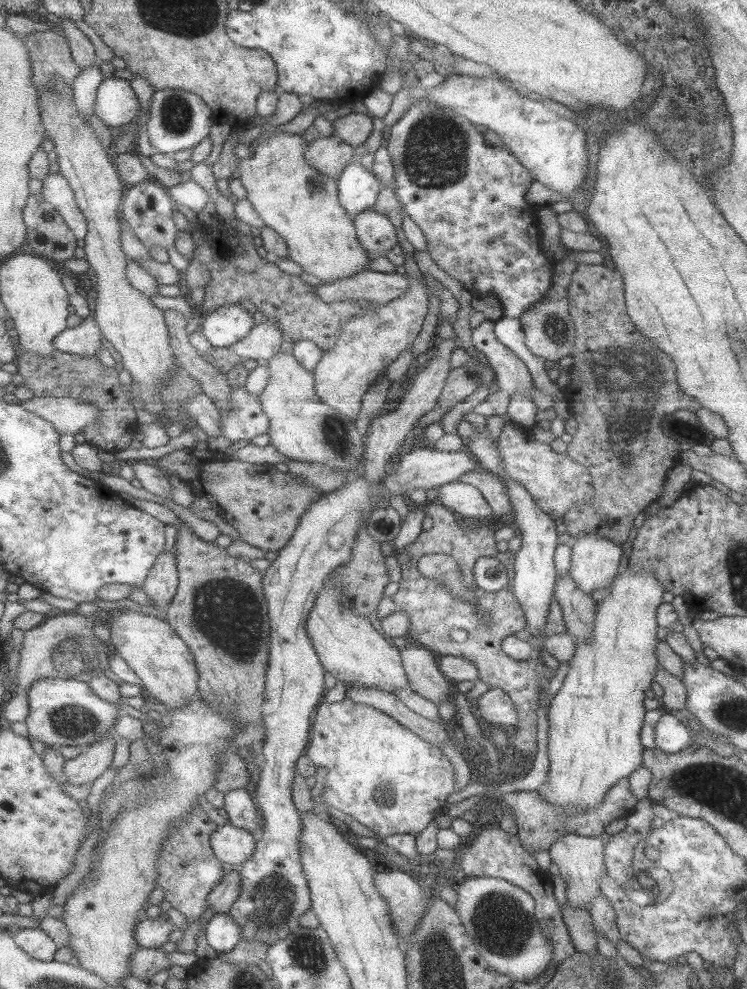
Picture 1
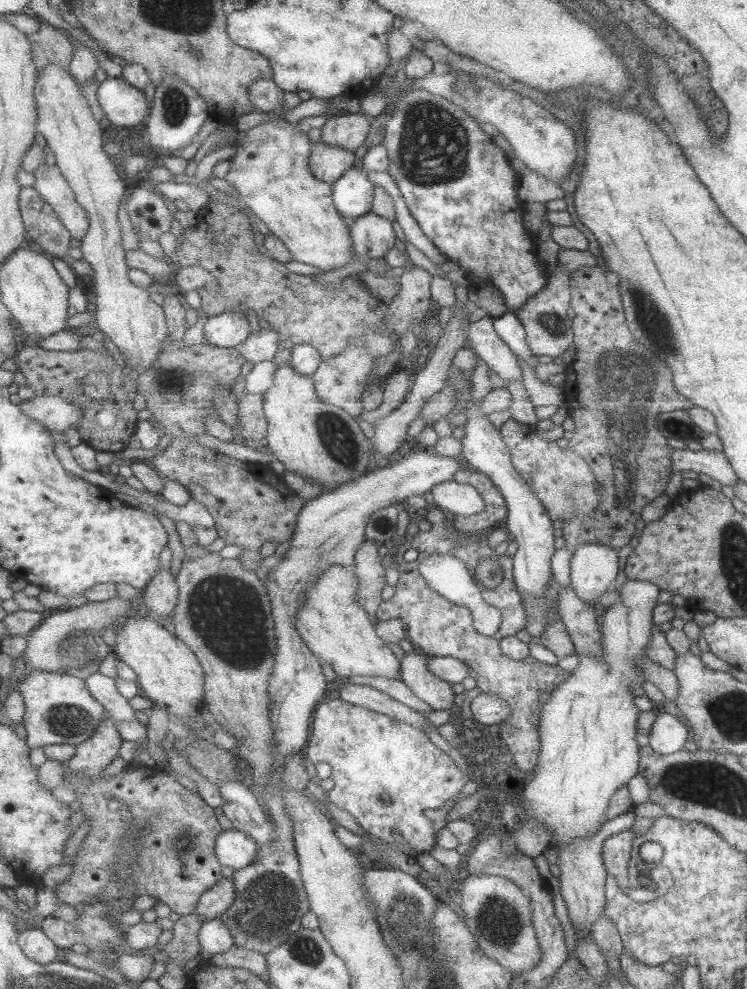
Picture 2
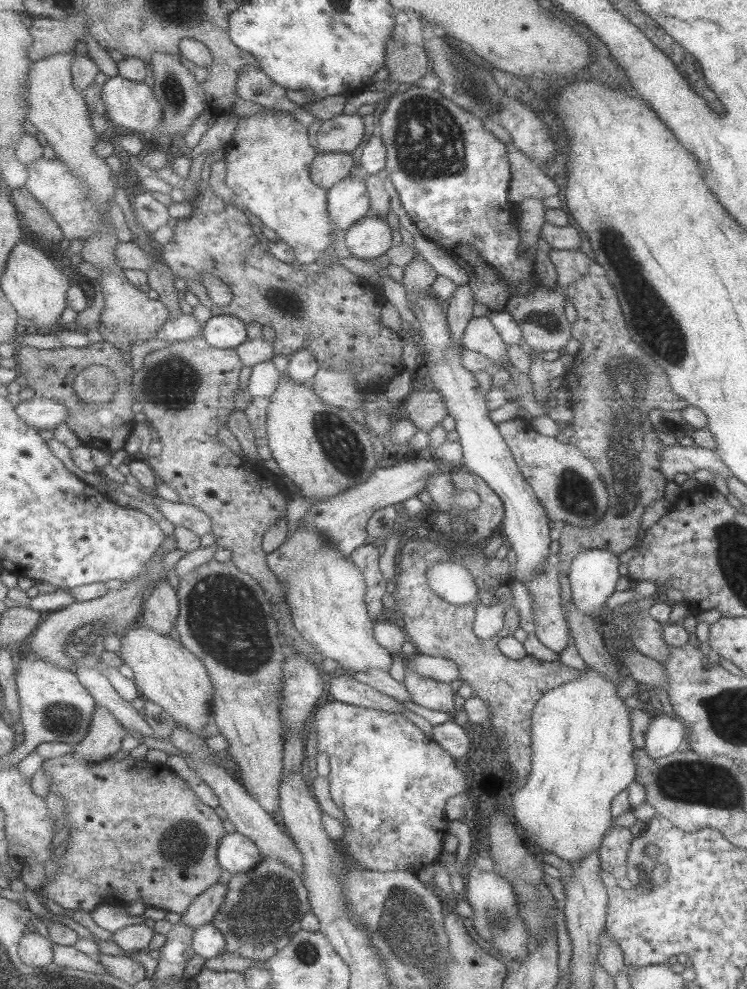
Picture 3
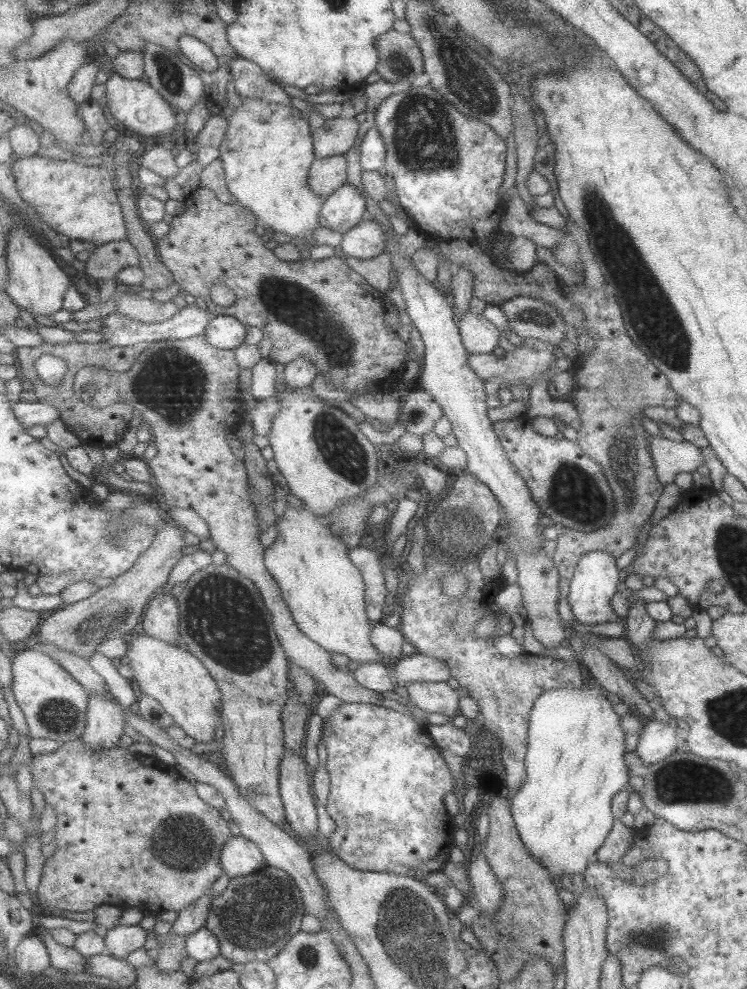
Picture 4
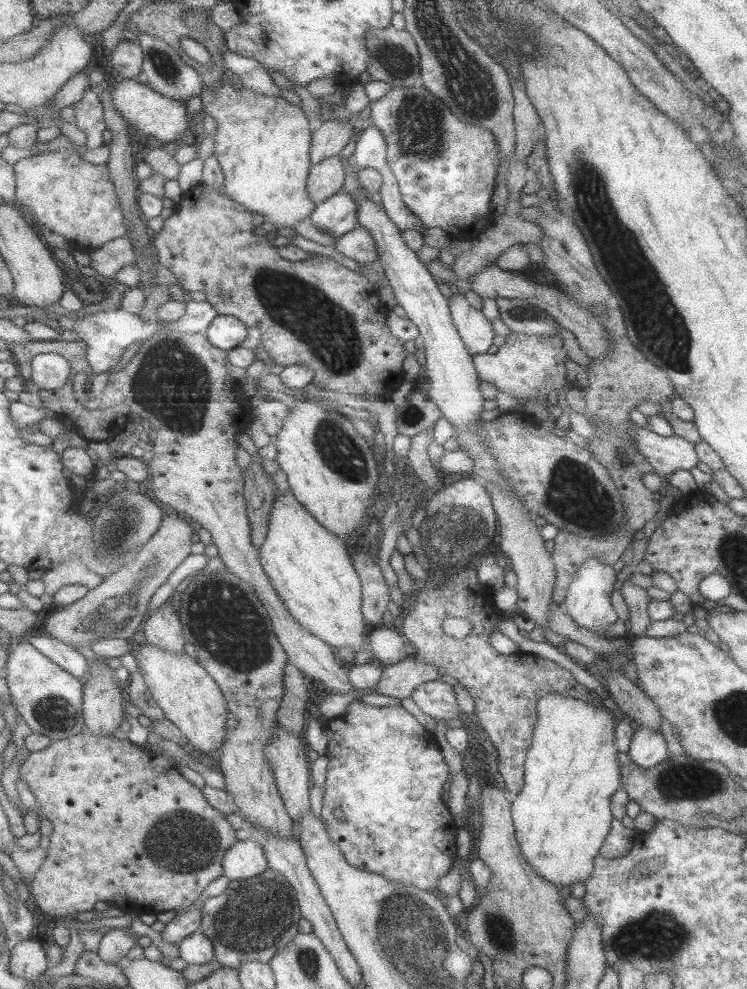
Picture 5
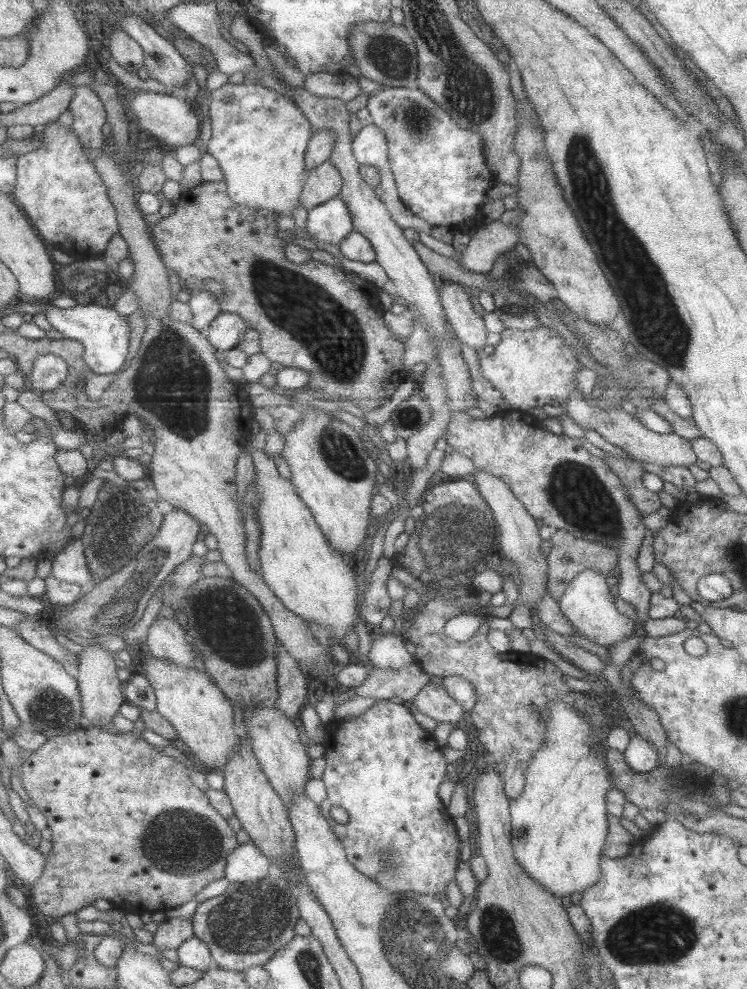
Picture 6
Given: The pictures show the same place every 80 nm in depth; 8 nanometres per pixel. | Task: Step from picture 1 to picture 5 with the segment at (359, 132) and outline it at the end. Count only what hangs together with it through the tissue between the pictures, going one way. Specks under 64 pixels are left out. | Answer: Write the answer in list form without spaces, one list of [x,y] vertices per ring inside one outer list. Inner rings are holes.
[[[339,121],[323,123],[313,133],[311,149],[313,164],[338,156],[341,150],[349,144],[351,134],[353,134],[352,127],[348,123],[339,123]]]

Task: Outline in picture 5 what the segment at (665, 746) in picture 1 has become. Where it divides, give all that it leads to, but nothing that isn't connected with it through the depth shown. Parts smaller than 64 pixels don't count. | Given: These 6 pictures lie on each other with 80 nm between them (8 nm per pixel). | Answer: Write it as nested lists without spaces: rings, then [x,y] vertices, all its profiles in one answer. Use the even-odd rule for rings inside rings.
[[[637,728],[626,753],[641,768],[651,768],[668,758],[665,740],[659,730],[653,728]]]

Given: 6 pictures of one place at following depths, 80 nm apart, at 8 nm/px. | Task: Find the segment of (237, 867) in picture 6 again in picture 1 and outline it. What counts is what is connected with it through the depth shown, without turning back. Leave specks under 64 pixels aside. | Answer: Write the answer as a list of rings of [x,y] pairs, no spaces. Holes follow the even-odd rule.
[[[228,823],[220,826],[212,836],[216,855],[233,867],[241,867],[256,852],[258,841],[252,832]]]

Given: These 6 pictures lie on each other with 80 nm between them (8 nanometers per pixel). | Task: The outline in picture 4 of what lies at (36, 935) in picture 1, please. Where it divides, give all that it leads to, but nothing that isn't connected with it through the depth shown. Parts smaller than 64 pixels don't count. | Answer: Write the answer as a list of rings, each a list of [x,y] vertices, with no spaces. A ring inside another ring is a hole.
[[[31,934],[25,937],[16,950],[16,961],[22,972],[43,973],[52,968],[48,946],[42,937]]]

